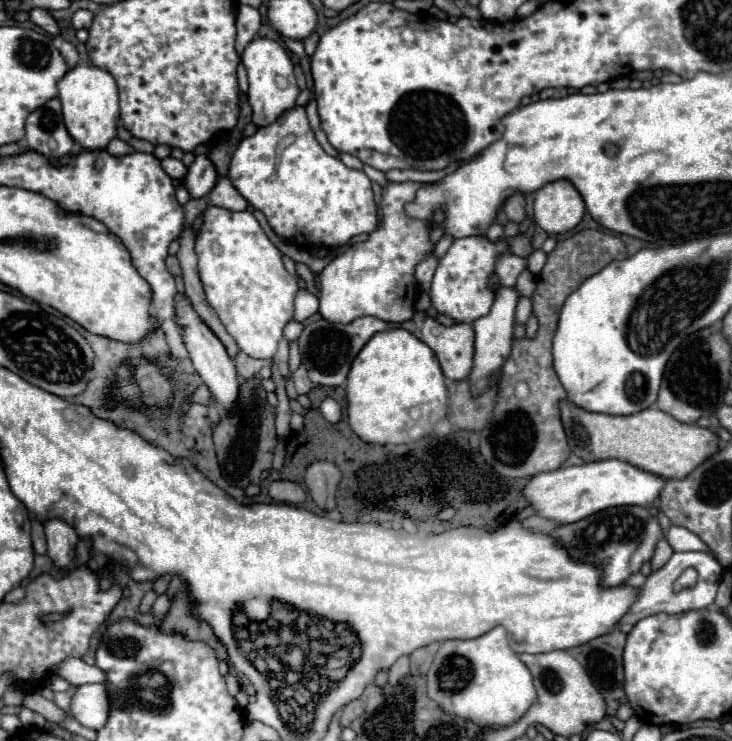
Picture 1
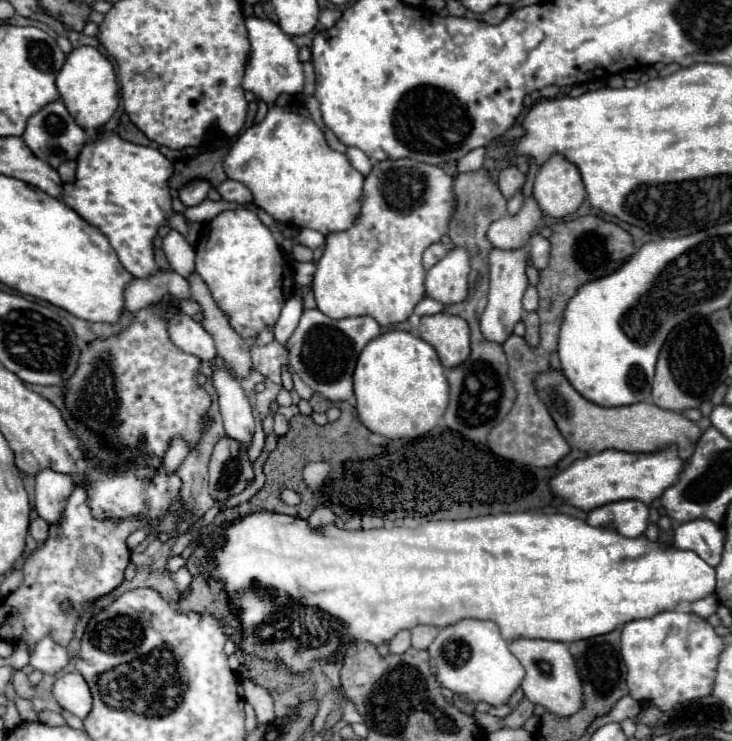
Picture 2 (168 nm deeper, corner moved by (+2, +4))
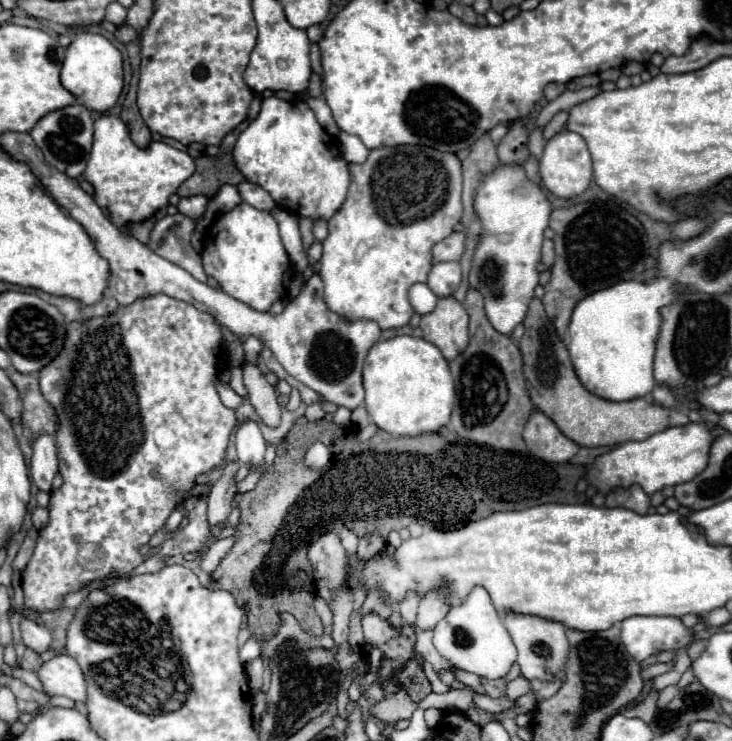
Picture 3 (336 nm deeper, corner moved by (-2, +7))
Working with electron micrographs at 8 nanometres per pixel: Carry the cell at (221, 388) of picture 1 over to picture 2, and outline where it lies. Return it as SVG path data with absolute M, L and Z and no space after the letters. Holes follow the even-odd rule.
M214 365L212 385L218 393L218 405L226 435L238 439L240 443L250 445L254 433L254 417L250 401L244 389L240 387L240 381L226 367Z

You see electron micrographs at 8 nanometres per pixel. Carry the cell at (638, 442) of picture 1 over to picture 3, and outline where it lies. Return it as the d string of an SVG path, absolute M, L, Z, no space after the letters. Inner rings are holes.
M532 298L526 318L524 336L520 338L522 352L522 372L526 378L526 388L530 402L536 410L552 418L564 436L580 446L616 446L630 440L644 440L654 432L662 432L670 426L686 426L690 420L684 410L662 408L652 400L634 398L628 402L612 402L588 392L570 364L570 354L564 342L558 338L552 320L546 316L544 306L538 298Z

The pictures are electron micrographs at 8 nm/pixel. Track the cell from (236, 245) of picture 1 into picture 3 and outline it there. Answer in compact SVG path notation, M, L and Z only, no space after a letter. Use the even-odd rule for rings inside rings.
M240 202L236 208L222 214L210 228L208 242L212 242L212 246L206 246L202 252L204 272L216 278L228 296L250 304L254 310L266 312L286 294L286 276L292 274L292 264L282 246L278 224L270 212L262 212L246 202Z

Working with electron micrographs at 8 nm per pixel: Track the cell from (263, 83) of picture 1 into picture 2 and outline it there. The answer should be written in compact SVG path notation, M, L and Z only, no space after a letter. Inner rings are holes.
M248 17L246 29L250 41L250 57L246 63L242 87L246 91L252 91L256 99L264 101L268 107L274 107L276 99L282 93L288 95L300 93L304 87L304 73L302 73L302 63L298 59L298 47L292 43L292 39L286 33L282 33L282 29L270 19Z

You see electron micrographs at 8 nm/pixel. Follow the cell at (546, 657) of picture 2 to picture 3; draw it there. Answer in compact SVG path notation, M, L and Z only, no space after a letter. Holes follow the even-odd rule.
M508 612L504 614L504 626L508 628L516 650L518 650L518 664L522 668L524 678L528 680L548 680L558 672L558 678L564 680L564 664L568 658L568 640L566 640L566 626L556 620L546 620L540 616L532 614L518 614L518 612Z

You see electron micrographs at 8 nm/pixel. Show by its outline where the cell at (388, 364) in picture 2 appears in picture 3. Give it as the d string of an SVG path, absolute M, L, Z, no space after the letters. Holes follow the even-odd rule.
M396 336L370 348L364 362L366 410L370 420L394 436L420 436L440 432L454 408L454 378L448 362L424 338Z

